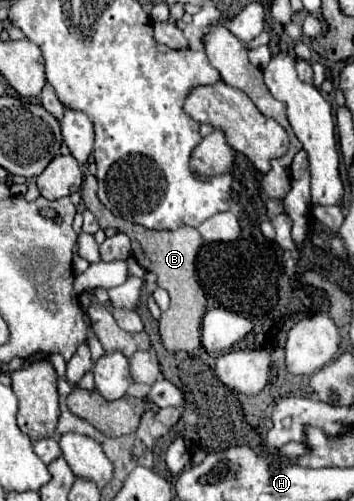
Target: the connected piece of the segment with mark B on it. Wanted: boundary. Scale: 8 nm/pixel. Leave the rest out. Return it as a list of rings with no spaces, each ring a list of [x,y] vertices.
[[[87,174],[81,186],[81,198],[85,206],[95,214],[101,228],[115,228],[131,238],[133,256],[135,260],[147,270],[157,274],[157,286],[167,290],[171,296],[169,308],[159,318],[159,336],[163,340],[163,346],[169,352],[185,350],[193,354],[201,348],[201,324],[203,324],[203,312],[207,312],[207,298],[203,288],[199,286],[199,280],[195,276],[195,258],[203,244],[203,238],[199,236],[197,228],[181,226],[177,230],[147,230],[143,226],[135,226],[123,218],[115,218],[97,198],[97,178]]]

